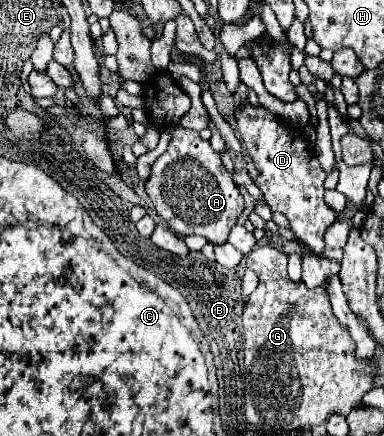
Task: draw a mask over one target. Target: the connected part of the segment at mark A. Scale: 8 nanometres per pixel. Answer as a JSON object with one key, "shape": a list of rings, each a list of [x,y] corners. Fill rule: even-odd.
{"shape":[[[184,127],[172,129],[172,141],[166,153],[162,153],[152,165],[146,193],[172,231],[180,235],[202,235],[212,245],[226,243],[230,229],[244,211],[242,195],[232,181],[232,175],[224,169],[218,153],[208,141],[200,139],[198,131]]]}

